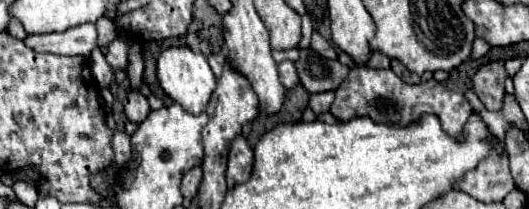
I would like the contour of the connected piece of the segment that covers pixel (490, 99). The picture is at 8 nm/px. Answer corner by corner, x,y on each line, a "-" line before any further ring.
489,62
473,76
473,90
487,110
499,110
505,94
505,66
503,62

